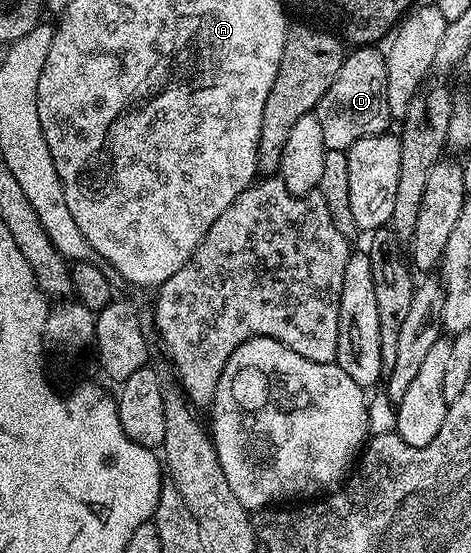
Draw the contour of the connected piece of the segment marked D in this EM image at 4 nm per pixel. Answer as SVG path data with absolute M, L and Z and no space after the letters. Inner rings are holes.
M359 48L356 52L348 51L343 58L341 70L337 70L337 78L333 78L333 86L325 90L321 102L317 105L313 115L321 122L321 135L325 138L327 150L341 150L346 152L357 142L357 138L369 138L388 131L393 117L389 114L389 102L385 94L387 81L387 57L375 48Z

